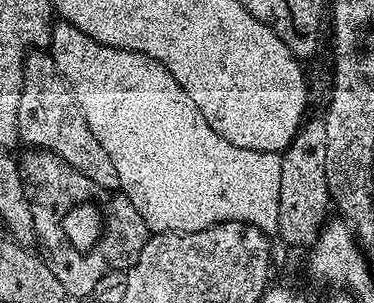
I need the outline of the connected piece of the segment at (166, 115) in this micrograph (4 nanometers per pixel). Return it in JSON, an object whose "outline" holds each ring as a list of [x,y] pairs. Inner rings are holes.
{"outline":[[[60,21],[52,29],[50,54],[58,65],[60,74],[64,76],[68,90],[78,101],[78,105],[86,117],[86,125],[90,125],[94,137],[98,137],[102,149],[106,149],[106,153],[110,153],[110,161],[114,161],[114,169],[118,169],[119,190],[133,203],[133,208],[141,215],[149,232],[178,231],[185,235],[202,229],[210,229],[216,223],[249,223],[265,233],[275,232],[278,223],[279,182],[282,178],[281,156],[277,152],[251,151],[230,145],[230,141],[226,141],[218,133],[214,133],[214,129],[208,124],[206,117],[198,109],[198,105],[194,105],[194,101],[190,101],[190,97],[182,89],[182,85],[178,85],[176,78],[157,59],[151,59],[149,55],[143,55],[141,51],[127,51],[121,47],[102,45],[98,41],[86,37],[86,33],[82,33],[82,29]]]}

